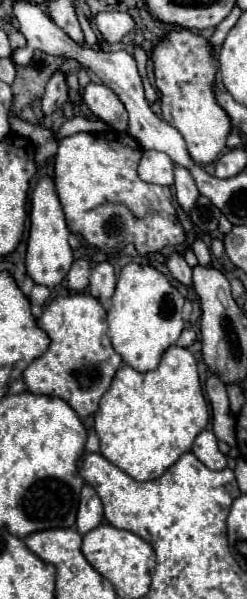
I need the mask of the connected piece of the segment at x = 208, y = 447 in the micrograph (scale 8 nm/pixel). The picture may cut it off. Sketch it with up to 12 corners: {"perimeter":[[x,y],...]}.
{"perimeter":[[201,431],[193,441],[195,457],[209,469],[225,469],[227,457],[217,437]]}

